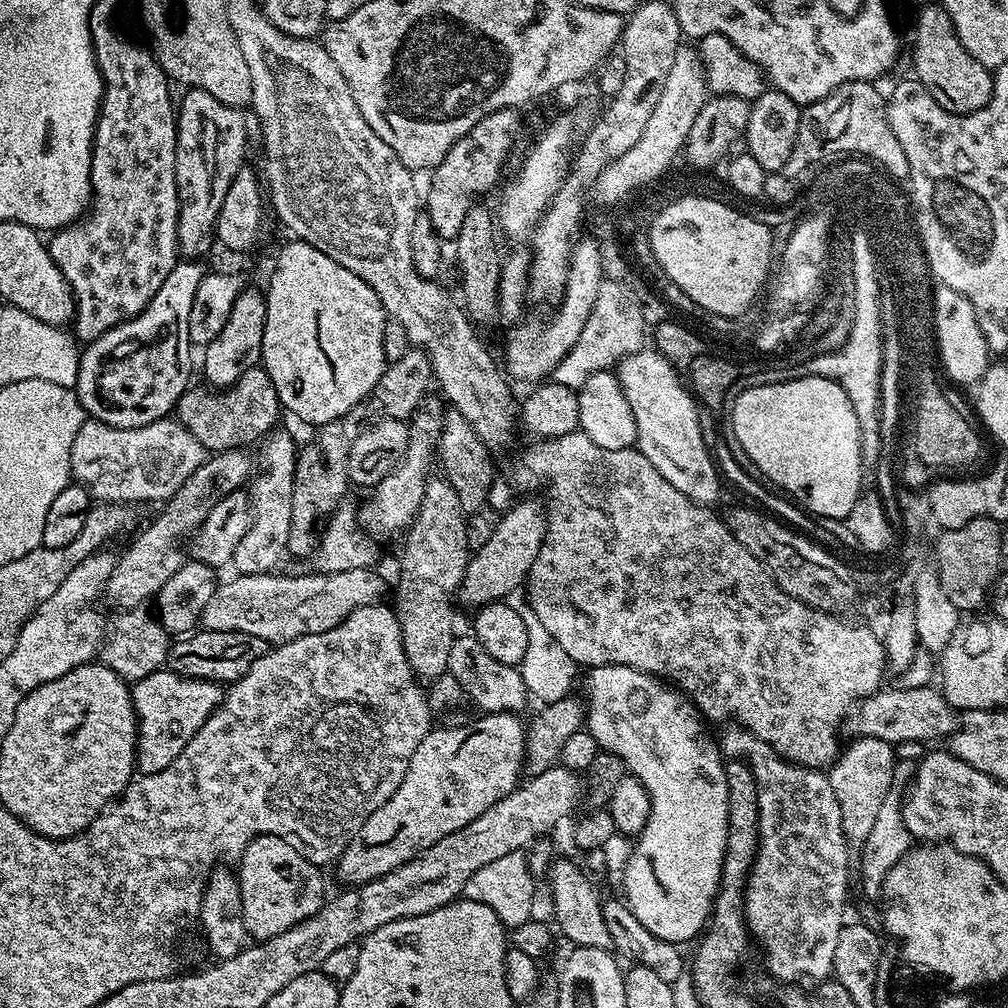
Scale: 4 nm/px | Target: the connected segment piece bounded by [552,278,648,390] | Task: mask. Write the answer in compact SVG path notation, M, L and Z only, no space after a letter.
M607 278L600 284L598 296L594 300L594 306L591 307L590 317L586 320L578 341L553 372L552 378L555 383L579 390L589 376L609 369L625 357L645 347L648 323L643 316L643 307L630 300L625 292L622 284Z

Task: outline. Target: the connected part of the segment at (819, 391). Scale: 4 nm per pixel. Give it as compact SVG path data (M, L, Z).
M808 376L797 380L787 380L781 384L758 384L748 386L745 392L737 394L736 401L733 404L732 402L733 400L730 404L730 412L732 408L730 423L734 426L734 434L738 438L742 450L746 450L746 454L750 454L754 468L757 468L766 479L773 480L780 487L779 491L781 493L787 494L795 503L807 509L811 515L813 512L814 515L825 516L828 520L847 521L850 510L854 510L854 502L858 502L860 497L862 458L860 457L860 423L858 422L858 414L854 414L854 406L850 402L846 390L840 385L840 381L826 377Z

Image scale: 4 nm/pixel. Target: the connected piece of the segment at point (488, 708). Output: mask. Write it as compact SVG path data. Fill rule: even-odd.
M471 634L457 635L450 647L450 658L447 675L453 676L458 682L461 693L468 696L480 707L479 711L484 714L494 712L510 712L513 714L523 713L523 708L530 703L530 695L520 677L519 667L511 664L498 662L498 658L490 658L486 650L482 650L476 637Z

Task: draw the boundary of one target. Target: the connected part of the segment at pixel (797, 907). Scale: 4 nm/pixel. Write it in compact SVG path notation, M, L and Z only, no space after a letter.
M744 732L744 741L740 744L739 755L745 764L750 766L754 774L754 782L758 790L758 830L760 831L760 844L756 848L756 857L752 859L752 868L748 871L748 878L744 885L744 923L747 927L749 937L760 943L764 951L764 964L768 972L776 982L804 982L800 980L816 980L824 982L833 975L834 949L838 946L838 934L846 923L844 917L844 903L848 900L848 851L850 845L843 836L842 815L839 809L838 800L834 796L827 775L815 768L803 768L801 764L791 764L789 760L779 756L776 751L762 738L758 738L752 732Z

